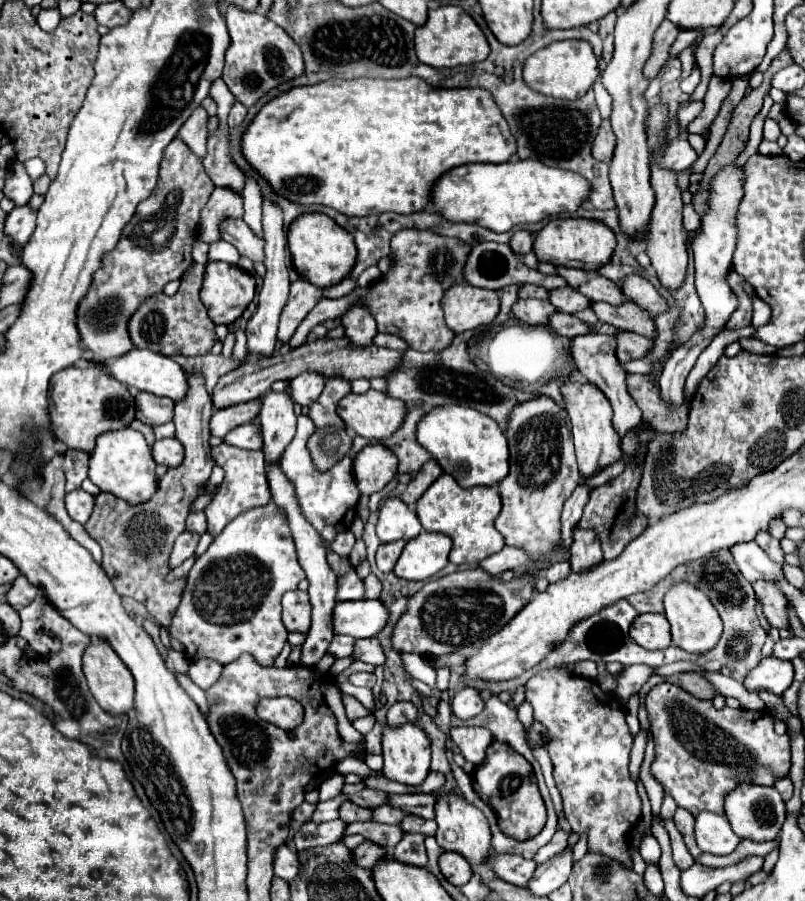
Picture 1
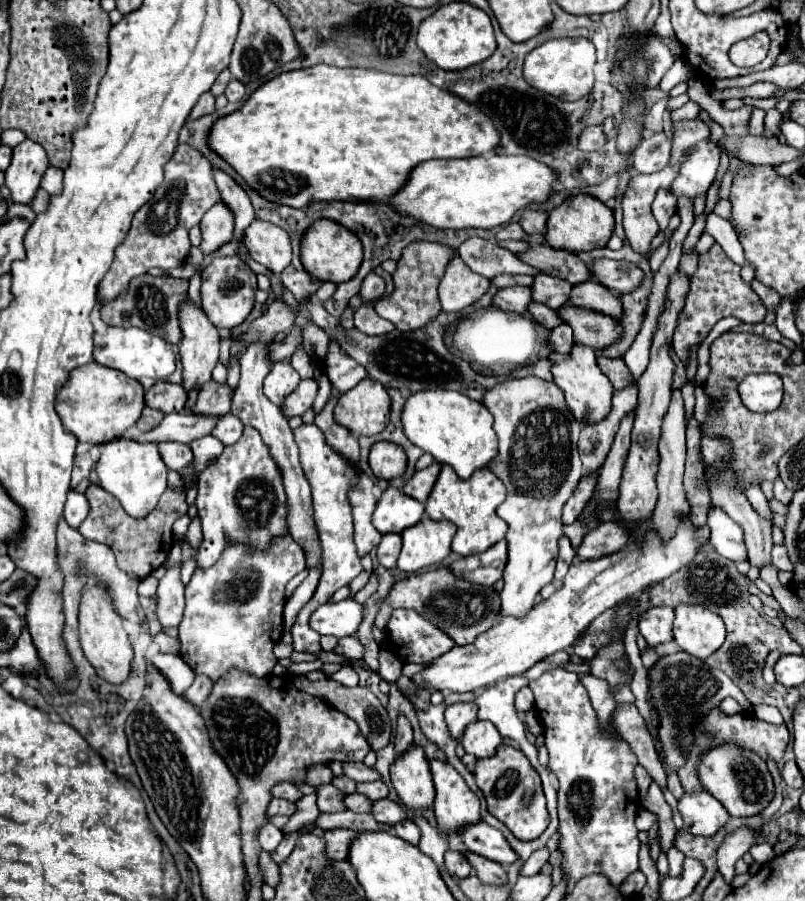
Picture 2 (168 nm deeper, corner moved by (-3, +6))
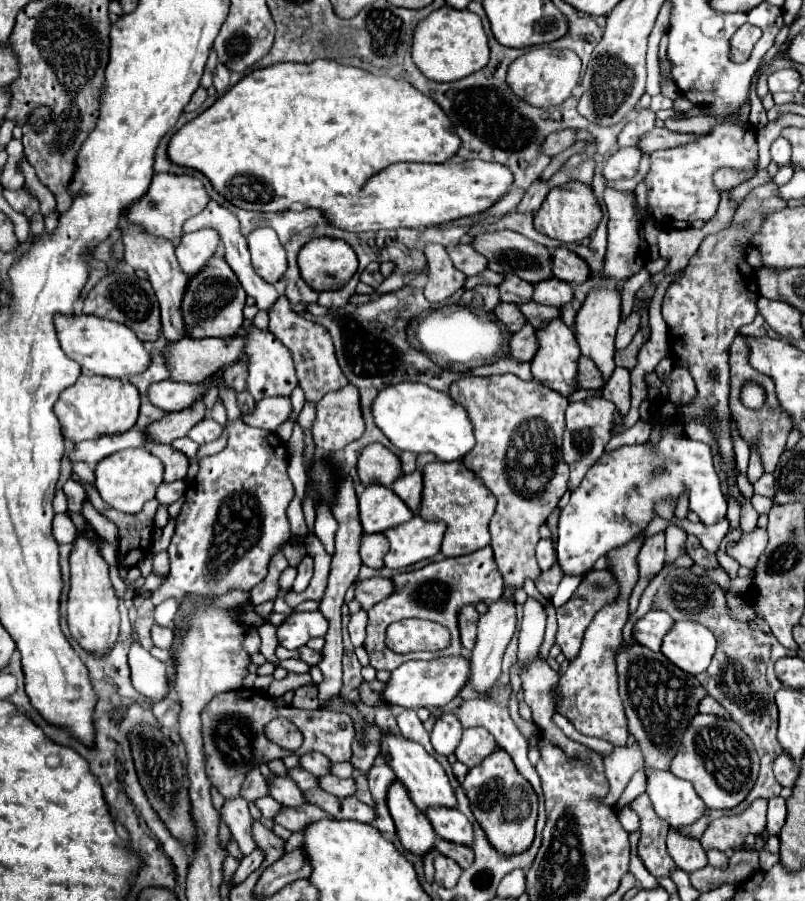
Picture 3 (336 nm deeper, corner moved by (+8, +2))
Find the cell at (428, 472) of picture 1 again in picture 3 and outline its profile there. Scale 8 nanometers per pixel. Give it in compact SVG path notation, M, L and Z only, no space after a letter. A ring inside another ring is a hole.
M414 470L410 474L404 474L400 476L392 486L390 486L404 502L406 506L418 514L418 508L420 508L420 496L422 496L422 472L420 470Z

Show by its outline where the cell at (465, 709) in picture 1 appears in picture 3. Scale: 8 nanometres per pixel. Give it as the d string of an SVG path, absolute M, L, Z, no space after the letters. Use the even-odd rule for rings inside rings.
M446 712L436 720L430 740L438 754L448 756L456 750L456 746L460 742L460 734L462 734L462 724L458 722L458 718L452 712Z

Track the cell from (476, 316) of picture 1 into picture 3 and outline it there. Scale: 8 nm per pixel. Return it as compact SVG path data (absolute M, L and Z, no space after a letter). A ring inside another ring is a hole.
M428 244L426 258L428 258L428 284L424 288L424 296L432 304L446 302L454 292L464 288L466 274L454 268L444 246Z

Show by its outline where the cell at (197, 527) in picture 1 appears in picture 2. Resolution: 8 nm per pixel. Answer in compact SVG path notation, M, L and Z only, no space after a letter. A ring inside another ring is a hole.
M195 518L195 520L191 520L191 524L189 524L189 530L187 530L187 536L185 536L185 540L189 540L189 544L193 546L193 550L197 550L199 548L199 544L201 544L201 524L199 524L199 518Z

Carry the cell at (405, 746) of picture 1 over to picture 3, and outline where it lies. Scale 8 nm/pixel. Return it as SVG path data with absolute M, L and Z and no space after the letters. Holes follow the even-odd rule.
M394 780L394 786L390 786L390 794L386 796L386 804L402 846L416 854L428 852L434 846L436 834L430 822L426 822L426 816L414 806L414 802L410 802L410 796L406 796L406 786L402 786L402 782Z

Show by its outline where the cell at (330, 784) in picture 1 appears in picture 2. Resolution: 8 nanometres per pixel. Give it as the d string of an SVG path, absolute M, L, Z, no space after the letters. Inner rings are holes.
M309 794L309 796L301 796L297 802L295 802L295 814L291 814L289 822L283 826L283 832L285 834L291 834L293 830L301 830L303 826L307 826L309 822L313 822L317 816L319 816L319 810L315 806L315 794Z

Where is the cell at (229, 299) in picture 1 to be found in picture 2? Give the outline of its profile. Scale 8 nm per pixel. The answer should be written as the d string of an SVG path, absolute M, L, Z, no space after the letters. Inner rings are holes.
M221 256L209 262L203 270L203 284L201 284L201 306L215 328L233 330L245 322L249 312L253 310L257 292L257 278L251 268L237 256Z

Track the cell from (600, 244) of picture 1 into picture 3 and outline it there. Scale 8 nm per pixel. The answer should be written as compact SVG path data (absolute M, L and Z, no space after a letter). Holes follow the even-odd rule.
M566 184L560 188L552 188L548 192L540 210L534 214L534 228L554 240L572 244L588 238L598 228L600 220L602 220L602 210L594 198L592 188L584 184Z

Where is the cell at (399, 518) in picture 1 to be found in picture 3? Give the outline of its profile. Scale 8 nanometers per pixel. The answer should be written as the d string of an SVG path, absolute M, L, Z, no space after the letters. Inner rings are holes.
M368 486L360 502L360 522L368 534L386 532L388 528L408 522L414 514L410 508L386 486Z

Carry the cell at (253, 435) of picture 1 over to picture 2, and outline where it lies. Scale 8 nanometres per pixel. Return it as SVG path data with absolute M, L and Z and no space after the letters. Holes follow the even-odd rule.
M225 414L217 420L215 428L211 430L215 438L219 438L223 444L235 444L243 434L243 424L233 414Z

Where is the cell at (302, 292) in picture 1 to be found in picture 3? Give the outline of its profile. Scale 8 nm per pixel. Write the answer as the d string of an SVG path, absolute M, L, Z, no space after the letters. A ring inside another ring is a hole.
M236 334L230 338L184 338L176 344L168 344L164 348L164 354L168 358L168 370L172 374L174 382L188 382L188 384L202 384L204 380L208 380L214 372L218 372L220 368L224 368L226 364L234 364L246 346L246 338L244 334Z

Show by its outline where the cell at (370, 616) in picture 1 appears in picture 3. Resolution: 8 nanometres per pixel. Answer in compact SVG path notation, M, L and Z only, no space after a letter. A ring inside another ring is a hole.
M322 612L292 614L278 626L278 640L280 646L294 650L304 646L310 638L324 636L326 630L328 630L328 622Z

